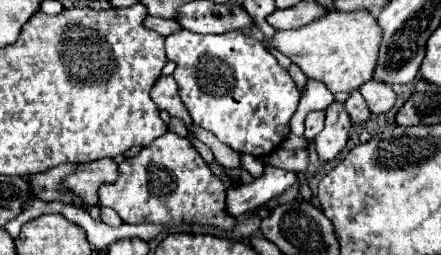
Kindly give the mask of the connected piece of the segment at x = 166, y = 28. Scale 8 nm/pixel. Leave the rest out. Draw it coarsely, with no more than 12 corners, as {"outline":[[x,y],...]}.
{"outline":[[146,17],[144,25],[164,37],[182,29],[176,19]]}

